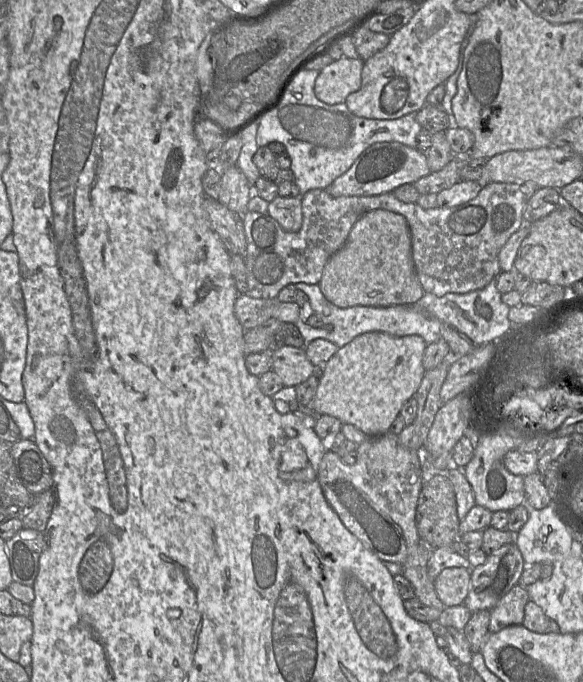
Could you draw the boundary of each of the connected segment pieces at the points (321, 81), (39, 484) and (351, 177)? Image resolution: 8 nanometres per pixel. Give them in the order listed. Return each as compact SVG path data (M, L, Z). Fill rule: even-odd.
M342 57L324 67L315 81L314 93L323 103L335 105L345 103L346 98L361 87L362 58Z
M20 438L11 444L11 456L23 485L38 495L53 490L53 471L33 439Z
M381 142L368 147L344 174L325 190L333 197L375 196L394 191L401 185L414 184L428 175L426 153L398 142Z

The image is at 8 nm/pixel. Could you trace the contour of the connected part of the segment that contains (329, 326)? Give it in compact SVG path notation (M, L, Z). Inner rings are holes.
M497 277L484 288L465 294L448 293L438 297L425 293L413 304L389 307L358 305L339 308L326 299L318 284L296 283L294 285L307 294L311 309L322 321L321 328L311 327L301 318L294 323L304 339L305 346L315 339L322 338L340 348L355 337L367 332L385 332L399 337L419 335L427 344L430 344L443 339L442 323L453 326L470 338L476 346L479 346L503 339L511 329L511 322L508 318L510 307L502 301L502 294L496 288Z

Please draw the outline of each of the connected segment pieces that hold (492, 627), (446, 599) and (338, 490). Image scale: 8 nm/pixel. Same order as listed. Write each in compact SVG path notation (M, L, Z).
M514 586L498 604L490 610L489 632L497 633L502 629L522 625L525 605L530 600L525 587Z
M462 567L443 569L434 580L438 598L445 607L462 605L470 588L470 570Z
M388 432L382 436L369 436L366 441L359 444L356 448L356 462L352 465L343 463L335 449L326 450L321 459L318 470L318 481L321 485L325 498L332 509L338 514L345 527L362 542L366 549L375 554L382 562L403 564L406 558L414 552L415 547L421 541L416 526L417 502L423 485L422 470L419 462L419 452L422 451L412 451L403 447L399 443L398 436Z

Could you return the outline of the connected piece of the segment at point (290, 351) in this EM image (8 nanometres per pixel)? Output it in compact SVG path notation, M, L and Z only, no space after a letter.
M277 346L272 348L272 371L284 386L297 386L312 376L316 368L307 358L304 348Z

